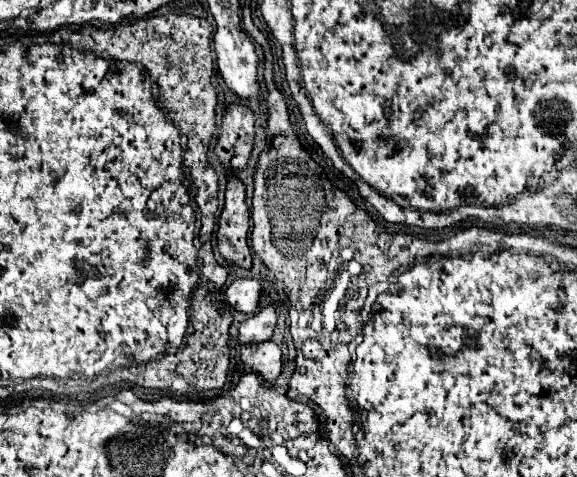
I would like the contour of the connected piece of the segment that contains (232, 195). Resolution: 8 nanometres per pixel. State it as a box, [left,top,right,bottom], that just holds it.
[217,174,251,270]

